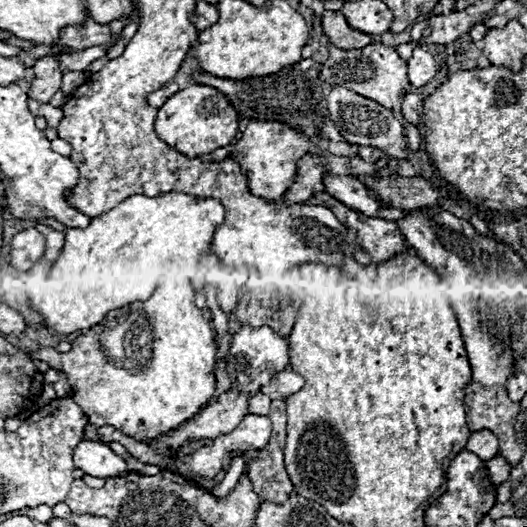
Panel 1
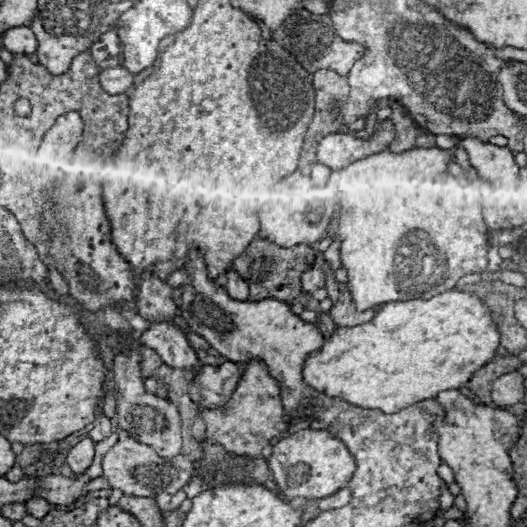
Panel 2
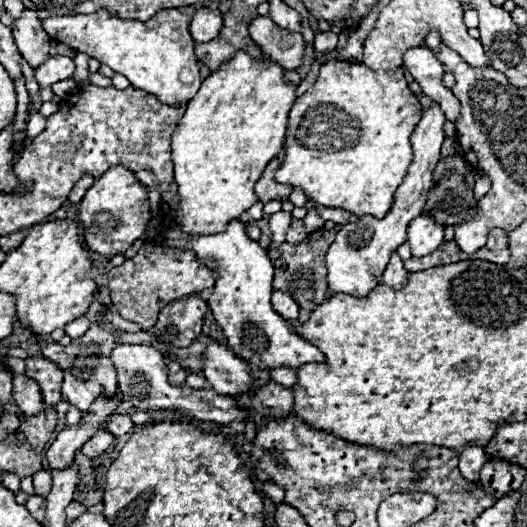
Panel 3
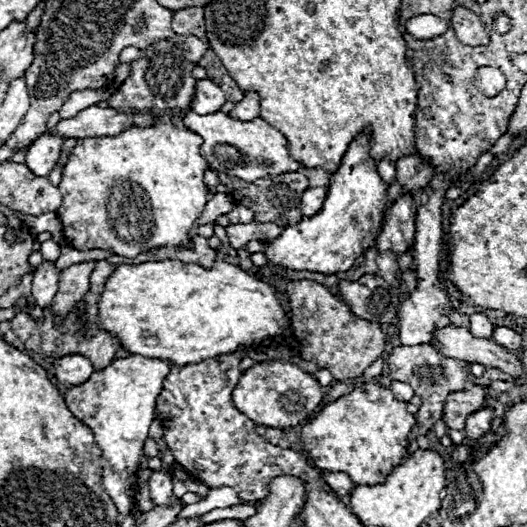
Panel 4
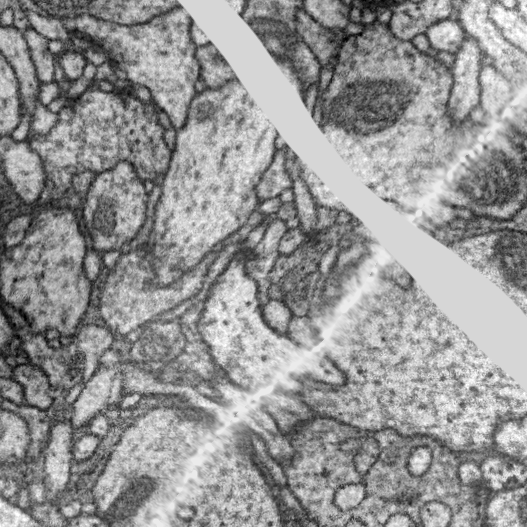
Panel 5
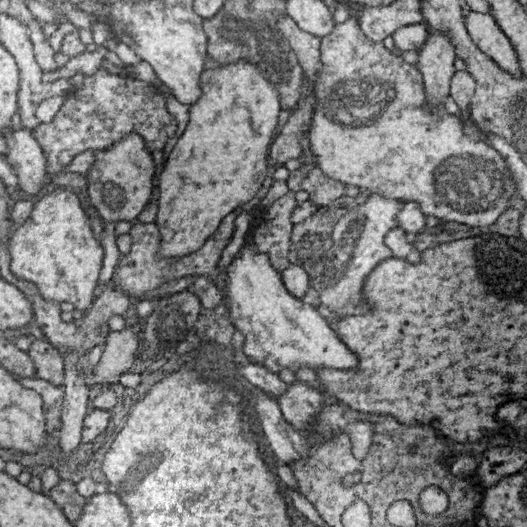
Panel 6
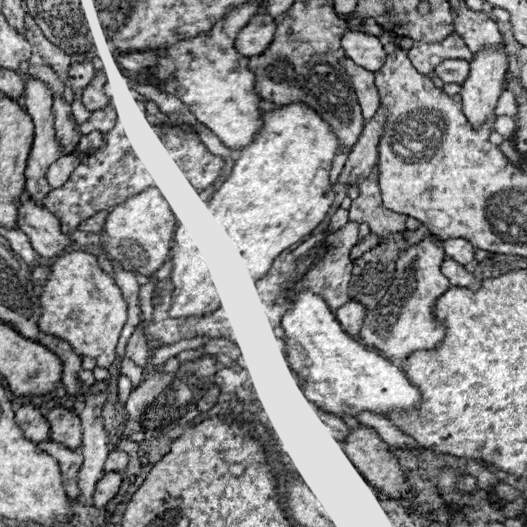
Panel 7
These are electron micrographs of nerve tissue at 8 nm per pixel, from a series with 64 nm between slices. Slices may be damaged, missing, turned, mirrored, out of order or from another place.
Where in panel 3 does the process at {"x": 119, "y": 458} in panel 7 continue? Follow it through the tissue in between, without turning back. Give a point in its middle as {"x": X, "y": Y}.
{"x": 120, "y": 425}

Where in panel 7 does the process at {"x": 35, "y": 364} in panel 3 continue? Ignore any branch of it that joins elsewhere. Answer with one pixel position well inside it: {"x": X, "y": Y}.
{"x": 65, "y": 428}

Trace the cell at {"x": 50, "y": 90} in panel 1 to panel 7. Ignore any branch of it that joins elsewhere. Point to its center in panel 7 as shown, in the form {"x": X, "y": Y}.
{"x": 93, "y": 95}

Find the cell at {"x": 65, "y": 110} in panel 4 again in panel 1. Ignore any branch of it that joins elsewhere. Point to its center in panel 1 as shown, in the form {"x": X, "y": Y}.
{"x": 98, "y": 459}

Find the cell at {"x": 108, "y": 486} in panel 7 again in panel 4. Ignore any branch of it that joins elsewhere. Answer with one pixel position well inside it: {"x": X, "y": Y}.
{"x": 508, "y": 338}

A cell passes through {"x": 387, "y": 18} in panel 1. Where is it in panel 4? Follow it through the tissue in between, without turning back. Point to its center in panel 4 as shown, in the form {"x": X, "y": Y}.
{"x": 478, "y": 423}

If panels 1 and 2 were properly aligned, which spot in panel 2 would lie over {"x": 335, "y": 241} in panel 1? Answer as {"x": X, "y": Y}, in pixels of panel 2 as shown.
{"x": 208, "y": 314}

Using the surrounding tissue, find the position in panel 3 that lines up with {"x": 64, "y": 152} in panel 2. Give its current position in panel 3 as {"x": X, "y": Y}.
{"x": 401, "y": 505}

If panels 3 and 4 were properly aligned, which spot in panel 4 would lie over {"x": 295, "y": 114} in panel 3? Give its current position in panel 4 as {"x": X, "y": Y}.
{"x": 129, "y": 255}

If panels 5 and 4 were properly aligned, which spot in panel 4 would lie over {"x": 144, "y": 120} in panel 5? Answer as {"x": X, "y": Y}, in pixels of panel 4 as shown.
{"x": 183, "y": 395}

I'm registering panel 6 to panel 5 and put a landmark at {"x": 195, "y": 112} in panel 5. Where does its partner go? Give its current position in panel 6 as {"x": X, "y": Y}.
{"x": 202, "y": 84}

